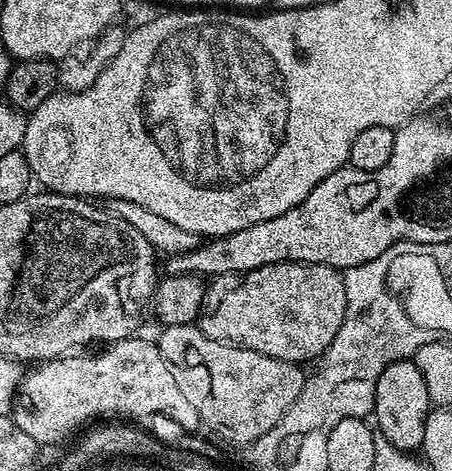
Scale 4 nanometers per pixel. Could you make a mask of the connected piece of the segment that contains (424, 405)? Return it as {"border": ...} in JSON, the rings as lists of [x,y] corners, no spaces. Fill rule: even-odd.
{"border":[[[403,360],[388,364],[378,373],[378,379],[374,382],[374,409],[372,418],[378,421],[377,433],[386,438],[390,445],[398,450],[407,452],[417,451],[417,446],[421,447],[426,442],[426,419],[431,417],[432,403],[428,396],[428,387],[424,385],[424,376],[420,376],[420,368],[412,360]]]}

